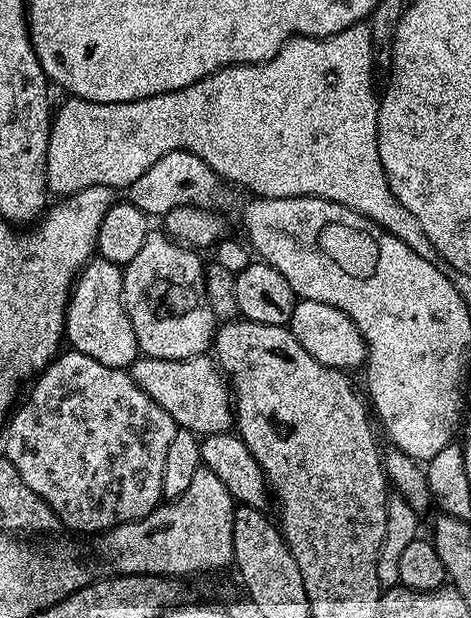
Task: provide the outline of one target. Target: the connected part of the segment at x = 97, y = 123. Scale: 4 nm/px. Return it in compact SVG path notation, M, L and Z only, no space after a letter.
M361 22L342 30L333 36L298 36L295 35L288 40L282 50L274 58L265 60L262 64L233 64L231 68L219 68L218 71L207 76L204 80L194 82L177 92L158 94L150 98L142 98L134 102L122 102L121 104L103 104L102 102L90 102L89 100L77 100L75 98L65 99L61 108L55 109L52 118L52 129L46 146L46 182L49 193L57 197L72 196L82 188L110 188L113 190L127 189L134 182L134 178L142 178L162 154L170 154L175 148L187 148L189 152L202 158L210 165L216 173L225 181L232 184L241 184L244 188L252 191L251 195L256 198L298 198L299 196L313 196L330 202L346 204L350 210L370 218L378 226L382 226L390 234L394 234L414 254L422 254L422 258L436 260L437 255L430 238L426 238L426 230L422 230L418 218L406 210L394 198L390 190L390 182L386 178L386 170L378 158L378 110L380 102L378 99L378 88L372 85L372 63L376 60L376 52L372 49L372 32L367 23Z

